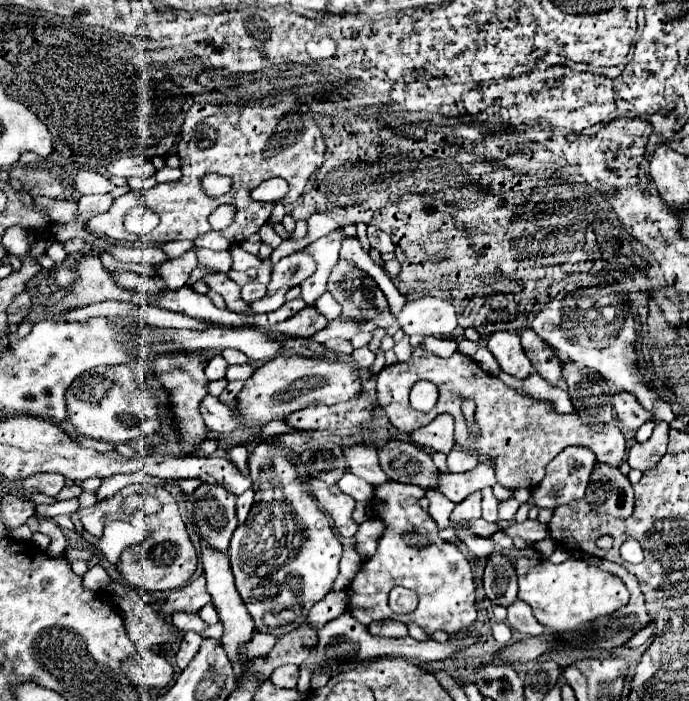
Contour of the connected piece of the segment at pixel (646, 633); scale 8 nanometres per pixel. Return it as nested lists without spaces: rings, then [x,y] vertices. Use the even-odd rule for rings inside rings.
[[[650,623],[646,629],[638,631],[638,633],[628,641],[628,645],[642,645],[642,643],[646,643],[652,635],[654,635],[654,623]]]

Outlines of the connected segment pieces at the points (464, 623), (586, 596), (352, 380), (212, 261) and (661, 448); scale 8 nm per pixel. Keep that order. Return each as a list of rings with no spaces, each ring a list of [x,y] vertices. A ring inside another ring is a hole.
[[[388,481],[376,487],[376,499],[382,503],[376,511],[386,523],[386,531],[380,537],[376,555],[362,565],[348,589],[352,603],[350,613],[364,625],[382,619],[396,619],[406,625],[416,623],[428,635],[436,631],[458,635],[476,621],[474,575],[462,551],[454,543],[446,543],[436,535],[436,521],[428,511],[420,509],[420,497],[424,497],[424,489],[416,485]],[[394,585],[404,585],[406,589],[414,589],[418,593],[420,603],[416,611],[410,615],[392,613],[388,607],[388,593]]]
[[[518,559],[518,599],[526,601],[536,619],[548,627],[548,631],[572,631],[582,623],[590,623],[600,615],[614,613],[628,603],[628,591],[618,577],[600,571],[592,563],[582,559],[566,559],[560,565],[550,563],[548,559]]]
[[[276,357],[258,367],[250,379],[246,379],[242,391],[236,397],[236,415],[244,427],[266,425],[274,419],[286,419],[290,413],[306,409],[310,405],[334,405],[352,399],[362,391],[358,381],[358,369],[344,361],[326,361],[318,357]]]
[[[196,247],[196,257],[200,261],[200,267],[192,271],[188,285],[192,285],[199,280],[206,273],[206,269],[226,273],[230,269],[230,265],[232,265],[230,251],[210,251],[210,249],[204,249],[204,247]]]
[[[660,421],[656,423],[656,429],[652,433],[652,437],[646,443],[634,443],[628,449],[628,465],[632,469],[638,469],[642,473],[650,471],[652,467],[656,467],[656,463],[660,463],[664,451],[666,451],[666,443],[668,443],[668,423]]]

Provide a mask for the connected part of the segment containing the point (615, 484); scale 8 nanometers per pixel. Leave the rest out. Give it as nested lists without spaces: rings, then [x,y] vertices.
[[[596,465],[584,495],[592,503],[592,511],[614,519],[626,519],[634,511],[634,489],[616,467]]]

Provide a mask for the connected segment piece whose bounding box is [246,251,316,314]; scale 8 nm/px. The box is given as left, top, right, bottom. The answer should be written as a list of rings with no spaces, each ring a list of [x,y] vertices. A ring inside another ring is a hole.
[[[302,251],[280,259],[272,269],[272,279],[268,283],[266,295],[260,301],[249,304],[246,314],[270,313],[280,309],[282,301],[286,301],[284,299],[286,291],[308,279],[314,273],[314,269],[316,269],[314,259]]]

